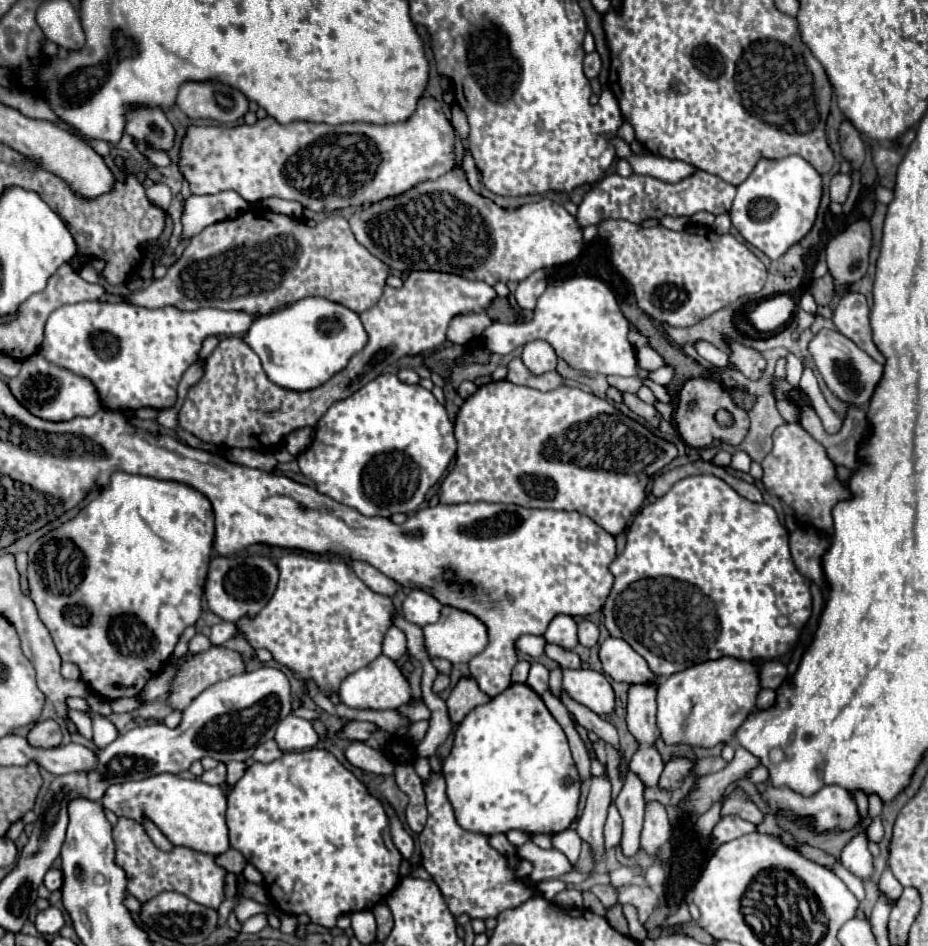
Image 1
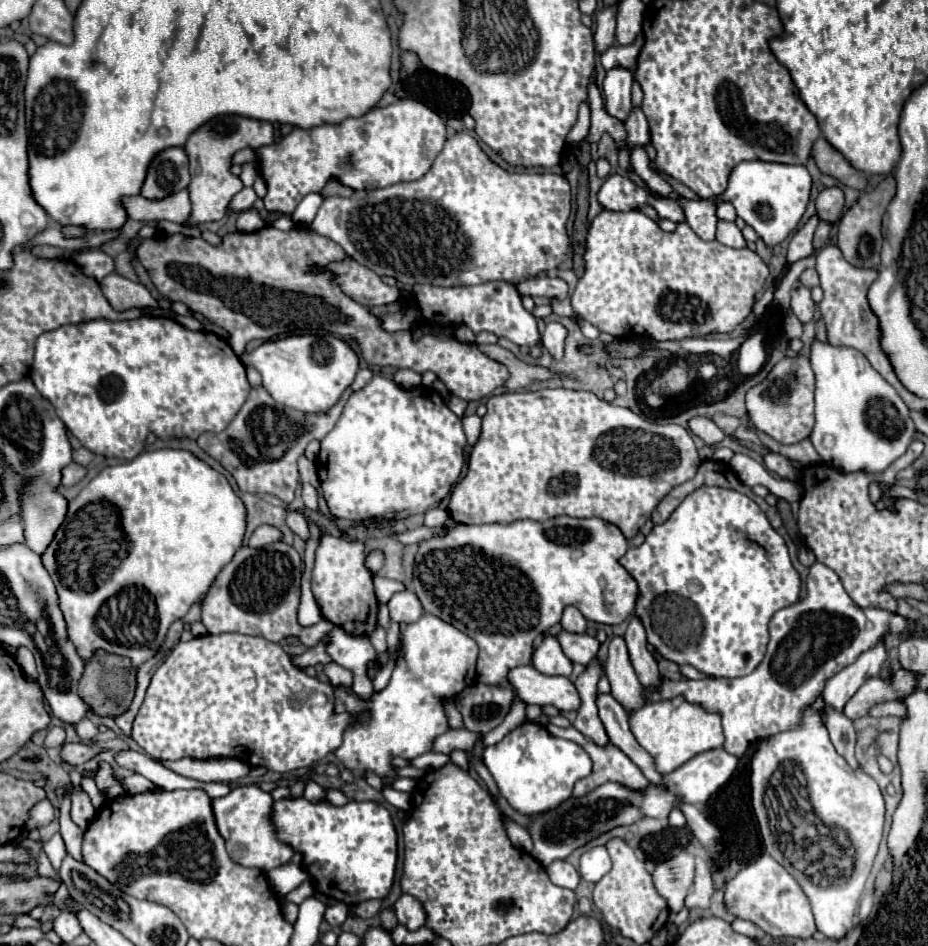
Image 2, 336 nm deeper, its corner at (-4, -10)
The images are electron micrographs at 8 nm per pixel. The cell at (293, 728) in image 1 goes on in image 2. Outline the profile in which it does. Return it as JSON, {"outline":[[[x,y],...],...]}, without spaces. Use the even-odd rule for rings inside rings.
{"outline":[[[385,785],[383,787],[383,797],[395,805],[397,809],[403,809],[403,811],[409,811],[411,809],[411,795],[409,793],[403,793],[403,791],[395,791],[391,785]]]}

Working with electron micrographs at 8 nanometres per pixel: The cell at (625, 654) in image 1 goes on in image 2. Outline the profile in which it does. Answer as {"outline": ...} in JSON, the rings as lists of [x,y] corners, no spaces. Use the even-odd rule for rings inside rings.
{"outline":[[[561,631],[557,635],[561,647],[563,647],[563,653],[573,661],[573,663],[581,663],[581,665],[589,665],[591,661],[597,659],[597,653],[599,653],[599,647],[601,643],[583,633],[583,635],[575,635],[575,633],[567,633],[567,631]]]}

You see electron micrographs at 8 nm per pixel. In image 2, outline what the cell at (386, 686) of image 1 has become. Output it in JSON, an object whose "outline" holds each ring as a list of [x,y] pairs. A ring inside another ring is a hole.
{"outline":[[[237,633],[203,635],[203,637],[195,637],[187,643],[183,643],[183,641],[177,643],[175,649],[165,659],[165,663],[155,671],[155,675],[149,683],[145,701],[135,717],[131,737],[149,757],[159,759],[159,761],[177,761],[183,757],[191,757],[191,759],[239,757],[239,759],[247,761],[249,765],[253,763],[255,767],[267,767],[271,771],[285,773],[285,771],[293,771],[293,769],[311,767],[315,761],[321,761],[331,751],[335,751],[335,747],[339,747],[339,743],[343,743],[343,731],[347,729],[347,715],[331,715],[331,711],[335,711],[335,687],[331,683],[321,683],[317,677],[309,677],[307,673],[301,673],[299,669],[295,669],[291,665],[289,655],[277,643],[271,643],[263,637],[249,637],[249,635],[237,635]]]}

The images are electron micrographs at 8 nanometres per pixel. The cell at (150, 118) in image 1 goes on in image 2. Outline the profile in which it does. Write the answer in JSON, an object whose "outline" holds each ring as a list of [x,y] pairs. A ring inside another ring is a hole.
{"outline":[[[169,147],[151,161],[141,195],[147,199],[161,199],[177,193],[189,185],[189,163],[183,147]]]}

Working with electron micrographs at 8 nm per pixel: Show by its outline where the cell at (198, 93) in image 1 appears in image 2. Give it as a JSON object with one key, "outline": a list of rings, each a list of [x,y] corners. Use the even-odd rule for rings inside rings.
{"outline":[[[239,115],[215,117],[189,135],[185,143],[185,151],[189,155],[189,171],[191,171],[189,195],[191,195],[191,205],[193,205],[189,225],[223,219],[231,197],[243,189],[241,179],[229,173],[231,155],[245,147],[261,147],[269,143],[273,143],[271,123],[249,119],[249,117],[239,117]]]}

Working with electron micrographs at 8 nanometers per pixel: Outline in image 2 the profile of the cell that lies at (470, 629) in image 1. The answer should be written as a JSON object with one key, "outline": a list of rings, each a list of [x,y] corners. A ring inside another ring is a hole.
{"outline":[[[425,613],[419,621],[407,625],[401,643],[403,647],[389,685],[381,693],[375,693],[369,703],[363,703],[355,693],[343,687],[335,689],[335,711],[349,711],[355,717],[347,727],[343,745],[335,751],[335,757],[341,767],[351,769],[357,775],[373,771],[379,777],[397,777],[391,765],[393,755],[413,759],[431,751],[431,741],[449,729],[443,701],[453,699],[459,691],[477,681],[477,643],[439,617]],[[365,709],[371,709],[371,717],[363,717],[359,723],[359,713]]]}

